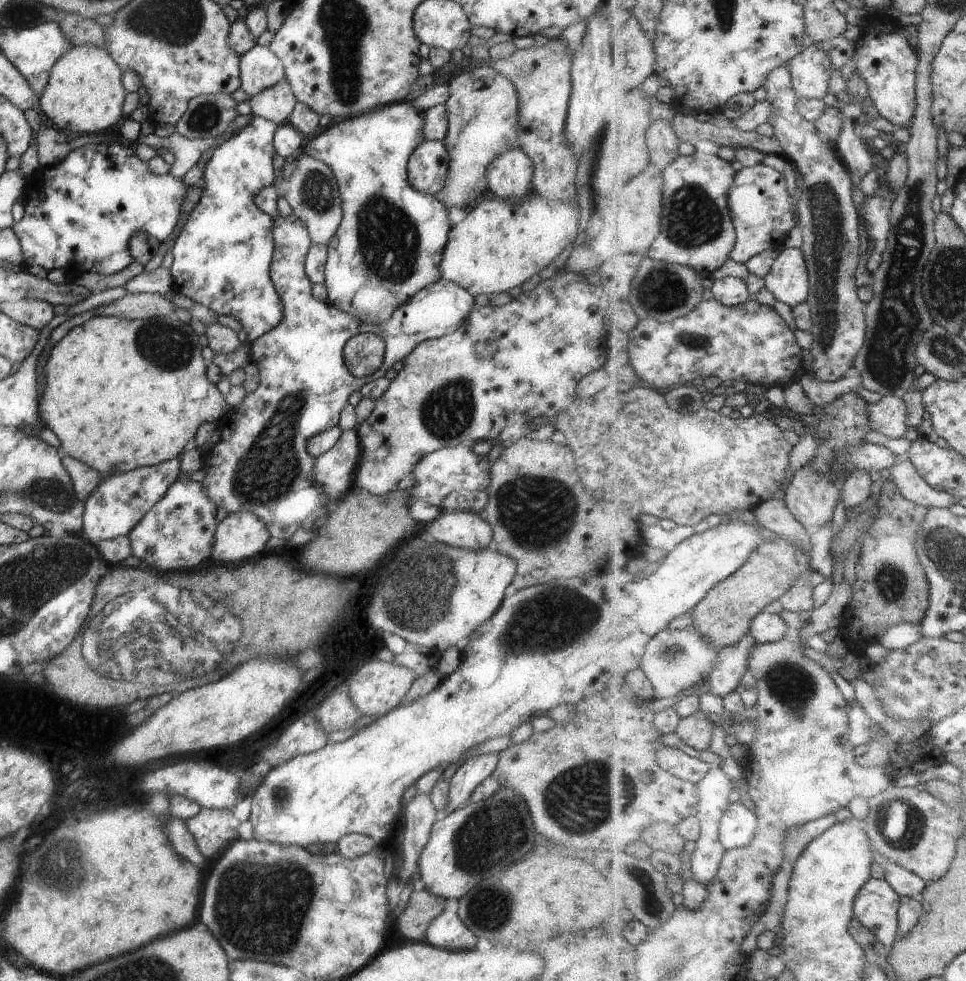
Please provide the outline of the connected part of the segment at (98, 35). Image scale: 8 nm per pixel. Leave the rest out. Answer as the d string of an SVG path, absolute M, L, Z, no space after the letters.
M69 13L61 18L58 26L73 46L87 44L87 46L106 48L103 27L93 19L85 19L77 14Z

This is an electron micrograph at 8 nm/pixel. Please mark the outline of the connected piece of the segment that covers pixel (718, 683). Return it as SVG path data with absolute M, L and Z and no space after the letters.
M749 634L737 646L720 650L714 670L710 673L708 680L709 692L713 696L722 699L726 694L735 692L735 688L741 685L741 678L747 672L749 656L755 644L758 643Z

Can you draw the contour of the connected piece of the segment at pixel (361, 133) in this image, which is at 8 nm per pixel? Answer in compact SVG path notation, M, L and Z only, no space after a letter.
M408 96L399 102L393 102L393 104L387 104L381 106L381 108L375 108L375 110L365 112L361 114L361 116L353 116L353 118L349 118L349 120L330 122L321 134L319 133L318 136L311 138L311 140L305 144L306 154L323 162L331 170L337 188L339 188L341 210L343 210L341 222L339 222L339 226L337 226L333 238L329 240L329 244L326 246L327 253L322 284L327 290L327 298L325 298L324 302L331 304L334 308L350 316L356 317L357 320L383 322L397 306L405 304L415 292L418 292L421 288L439 279L439 262L441 261L441 254L443 253L445 242L448 240L447 234L450 230L449 220L447 220L447 209L437 198L434 198L433 195L418 192L411 188L411 184L407 181L406 174L407 158L409 158L409 154L413 152L413 148L415 148L419 142L423 141L423 136L421 136L421 124L423 124L423 122L421 122L421 115L415 112L415 108L411 106L410 96Z

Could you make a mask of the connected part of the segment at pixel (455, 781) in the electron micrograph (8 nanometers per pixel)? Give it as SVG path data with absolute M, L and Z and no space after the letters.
M495 753L467 758L448 780L447 806L441 812L436 812L436 817L441 819L466 804L473 788L495 771L498 760L499 756Z

